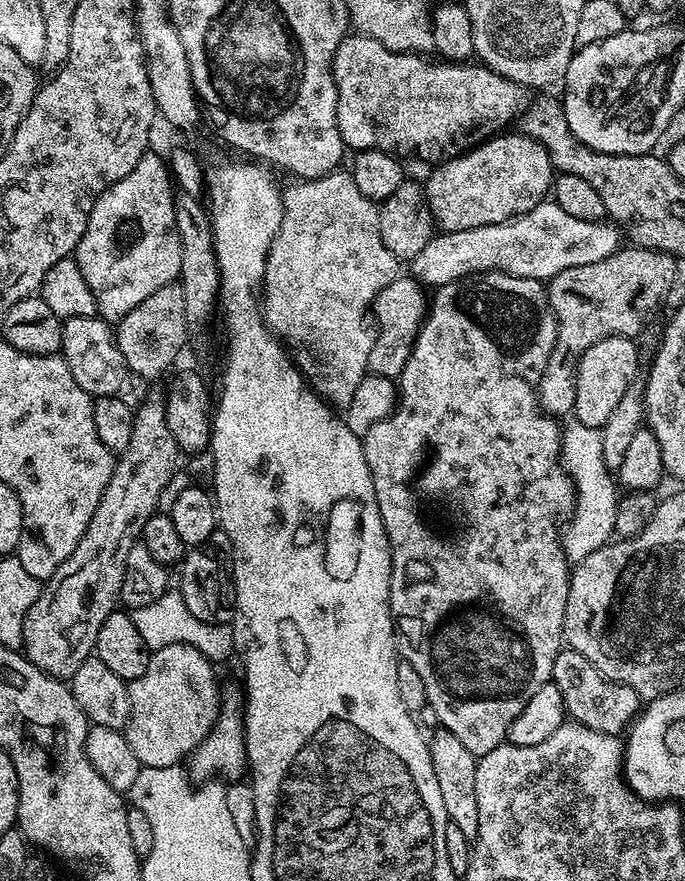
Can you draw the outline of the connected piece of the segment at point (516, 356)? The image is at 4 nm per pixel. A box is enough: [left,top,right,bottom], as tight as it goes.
[362,272,576,758]

